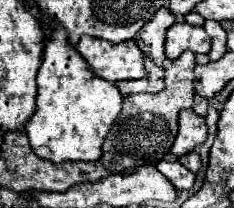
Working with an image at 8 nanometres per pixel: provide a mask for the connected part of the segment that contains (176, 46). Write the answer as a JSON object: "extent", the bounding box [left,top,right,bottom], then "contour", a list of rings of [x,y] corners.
{"extent":[165,23,211,59],"contour":[[[175,23],[167,31],[165,39],[165,55],[167,59],[177,59],[183,51],[193,53],[207,53],[211,49],[211,39],[207,37],[203,27],[189,25],[189,23]]]}

